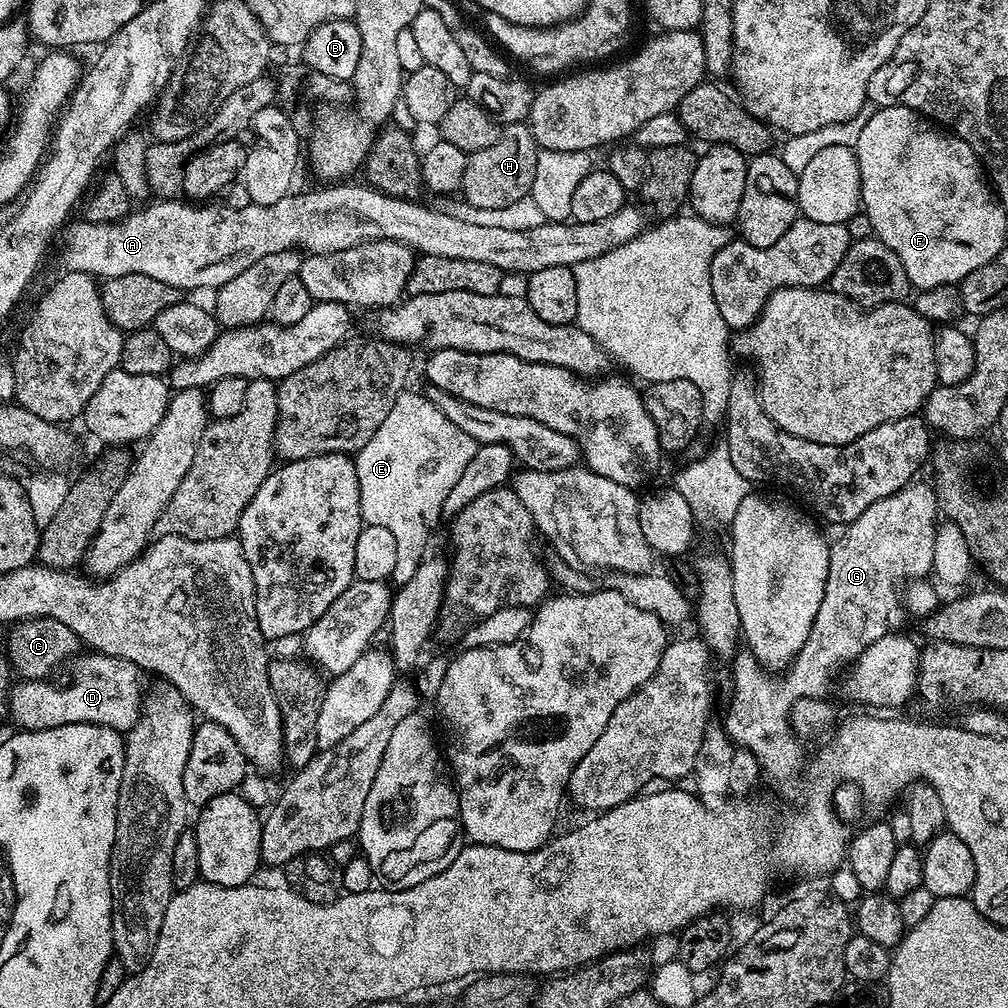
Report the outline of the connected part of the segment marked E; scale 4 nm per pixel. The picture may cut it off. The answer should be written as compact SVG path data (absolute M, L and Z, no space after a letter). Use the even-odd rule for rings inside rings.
M405 390L398 394L394 407L378 430L374 430L374 438L362 446L362 450L355 453L356 473L360 487L360 518L365 525L382 526L390 530L395 537L397 551L397 565L390 577L393 585L399 586L410 582L418 570L421 560L425 559L428 548L428 539L432 536L432 527L442 520L446 494L458 486L458 478L466 471L470 458L474 458L478 445L470 434L458 430L434 402L430 402L427 395L420 396L413 390Z

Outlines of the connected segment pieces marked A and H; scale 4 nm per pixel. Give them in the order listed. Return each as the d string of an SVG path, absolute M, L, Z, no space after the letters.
M332 182L327 186L320 186L324 188L318 189L317 192L300 192L297 196L286 195L273 205L248 202L245 203L245 208L204 208L208 206L197 206L180 198L157 199L152 202L156 204L149 203L144 206L149 208L144 208L141 212L133 211L114 224L95 224L80 218L65 234L64 249L61 250L60 256L64 259L63 267L67 271L85 272L104 280L113 280L122 274L146 274L146 278L158 278L158 282L166 282L181 290L215 290L230 282L230 278L238 278L238 274L242 274L246 266L254 266L258 258L266 258L270 254L303 250L313 256L325 256L367 240L397 240L425 256L490 262L490 266L498 266L505 274L531 274L546 266L572 268L573 265L587 259L598 258L599 255L630 242L646 228L643 214L632 202L628 202L622 210L618 210L618 214L610 214L610 218L601 218L598 222L546 222L530 230L502 230L502 226L477 226L470 222L462 222L462 218L452 215L451 211L439 212L436 208L416 204L420 202L412 198L387 196L364 182L352 183L356 182Z
M527 123L503 125L494 146L486 146L486 150L478 150L469 155L466 178L462 178L463 199L476 208L486 210L498 210L502 206L510 206L510 202L525 199L531 190L531 183L534 182L540 151Z

